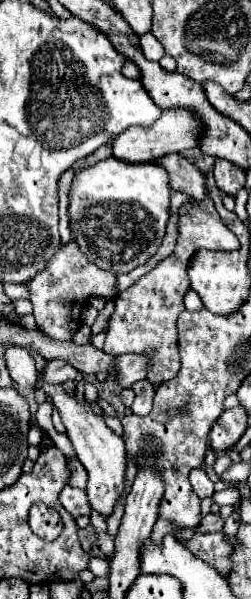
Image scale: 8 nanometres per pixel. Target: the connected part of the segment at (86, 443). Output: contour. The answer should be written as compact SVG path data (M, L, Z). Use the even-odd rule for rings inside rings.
M43 384L43 390L47 396L51 396L53 406L61 412L61 420L67 428L67 436L73 442L73 448L77 452L79 462L85 466L87 474L89 474L89 482L87 482L87 496L89 502L93 506L95 512L99 512L101 516L109 518L113 514L113 508L119 502L119 496L125 494L127 490L127 480L125 480L125 442L123 438L119 438L107 424L103 418L95 416L89 406L85 402L77 402L75 396L69 396L61 384Z

